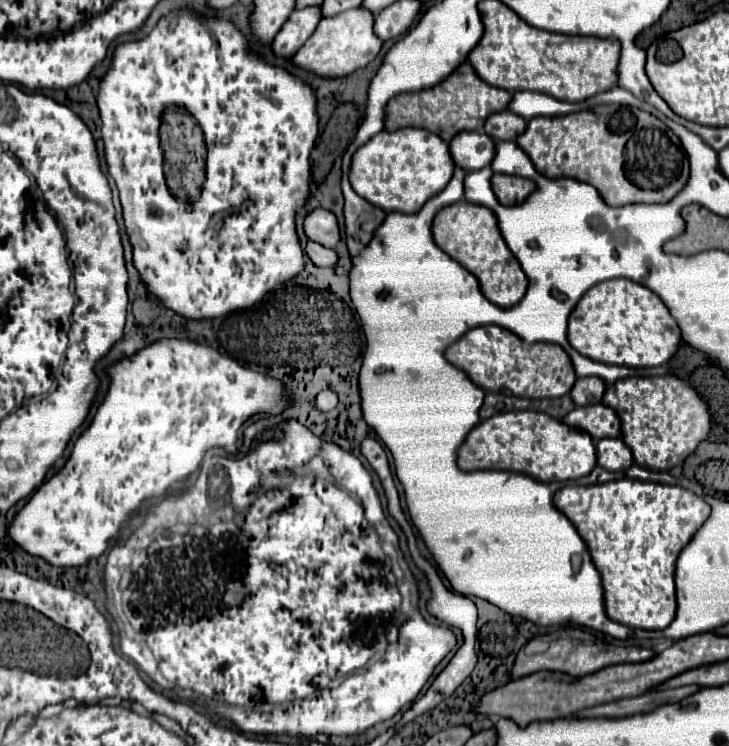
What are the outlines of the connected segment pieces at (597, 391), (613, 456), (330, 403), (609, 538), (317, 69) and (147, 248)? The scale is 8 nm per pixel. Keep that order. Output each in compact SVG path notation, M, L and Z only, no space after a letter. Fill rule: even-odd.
M588 376L588 378L576 378L574 382L574 404L576 406L588 406L598 404L602 400L606 386L600 378Z
M602 438L596 444L596 458L598 466L608 472L624 472L634 464L630 448L620 438Z
M322 390L322 392L316 394L316 398L314 398L314 406L316 406L316 410L320 410L320 412L328 412L328 410L332 410L336 404L338 404L338 396L336 396L336 392L332 392L332 390Z
M622 478L616 482L596 486L564 486L554 494L554 506L574 524L578 534L588 546L590 558L600 572L604 588L604 608L610 620L644 628L662 630L676 616L674 592L674 566L680 550L690 542L694 532L710 516L710 506L694 492L682 486L666 486L654 482L640 482Z
M352 8L332 18L322 18L314 34L294 54L292 64L320 78L342 78L358 68L364 68L378 56L382 48L382 40L372 30L372 22L374 22L372 12L366 12L362 8Z
M192 10L164 16L144 40L116 48L112 68L100 82L98 108L106 162L120 190L124 226L134 248L134 266L148 290L170 310L192 320L244 310L304 268L294 214L296 200L306 200L310 192L308 156L318 136L316 96L308 84L250 54L246 38L232 22L200 18ZM170 104L182 106L200 124L208 150L206 180L200 198L192 204L176 198L164 178L158 132L162 114Z

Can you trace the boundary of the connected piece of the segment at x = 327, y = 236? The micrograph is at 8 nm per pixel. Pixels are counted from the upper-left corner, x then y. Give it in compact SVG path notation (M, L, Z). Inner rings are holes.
M314 208L304 218L304 232L308 240L314 240L326 248L336 248L340 242L340 228L336 216L324 208Z

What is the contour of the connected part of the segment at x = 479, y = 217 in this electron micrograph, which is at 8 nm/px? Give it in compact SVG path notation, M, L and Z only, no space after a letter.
M466 200L454 202L450 206L444 206L434 222L432 222L432 236L434 242L456 262L460 262L466 270L470 270L482 288L482 294L496 306L510 308L522 300L528 288L528 278L522 272L518 260L508 250L506 242L502 240L502 234L496 224L496 216L486 208L478 206Z

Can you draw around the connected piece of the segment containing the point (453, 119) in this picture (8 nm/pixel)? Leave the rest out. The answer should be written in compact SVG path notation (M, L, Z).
M462 62L438 86L432 86L420 92L406 92L406 94L394 96L386 104L384 124L388 132L394 132L406 126L414 126L414 128L424 128L428 132L434 132L444 142L450 142L450 138L462 130L482 130L484 120L494 112L506 110L510 100L512 100L510 92L486 84L484 80L476 76L470 62Z

